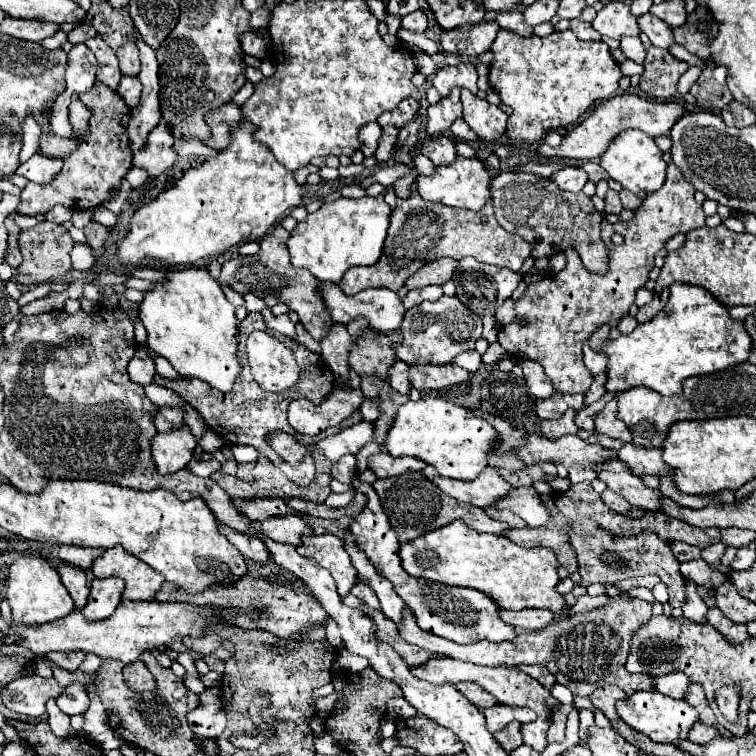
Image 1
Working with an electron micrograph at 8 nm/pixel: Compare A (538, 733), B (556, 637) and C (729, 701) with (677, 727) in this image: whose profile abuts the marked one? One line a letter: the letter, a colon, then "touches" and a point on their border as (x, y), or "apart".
A: apart
B: touches (641, 690)
C: apart

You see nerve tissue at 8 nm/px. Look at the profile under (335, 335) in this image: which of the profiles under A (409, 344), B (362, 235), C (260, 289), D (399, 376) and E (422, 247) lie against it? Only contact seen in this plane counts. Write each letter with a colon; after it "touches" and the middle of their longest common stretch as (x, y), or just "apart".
A: apart
B: apart
C: touches (327, 334)
D: apart
E: apart

